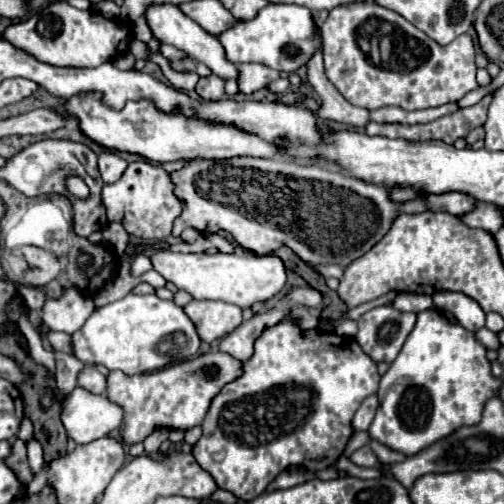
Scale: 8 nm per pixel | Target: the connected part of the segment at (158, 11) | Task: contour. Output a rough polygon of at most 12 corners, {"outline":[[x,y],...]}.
{"outline":[[167,4],[147,6],[157,40],[207,64],[213,74],[237,78],[215,36]]}

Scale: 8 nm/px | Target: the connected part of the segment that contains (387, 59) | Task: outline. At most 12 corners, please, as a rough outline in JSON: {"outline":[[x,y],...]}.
{"outline":[[373,2],[321,24],[325,76],[367,110],[461,100],[469,34],[439,46]]}

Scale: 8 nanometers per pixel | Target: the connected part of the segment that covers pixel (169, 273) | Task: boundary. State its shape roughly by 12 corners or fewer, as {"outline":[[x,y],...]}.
{"outline":[[157,252],[153,268],[195,300],[239,308],[285,286],[277,256]]}

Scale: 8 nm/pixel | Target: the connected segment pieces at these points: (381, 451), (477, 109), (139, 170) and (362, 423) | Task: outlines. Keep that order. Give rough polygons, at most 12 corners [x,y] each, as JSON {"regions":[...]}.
{"regions":[[[377,440],[369,446],[383,464],[397,464],[407,458]],[[493,94],[427,124],[369,122],[369,136],[453,144],[483,126]],[[131,162],[103,186],[109,222],[163,240],[183,208],[169,174]],[[371,394],[363,400],[353,418],[353,430],[367,430],[379,402]]]}

